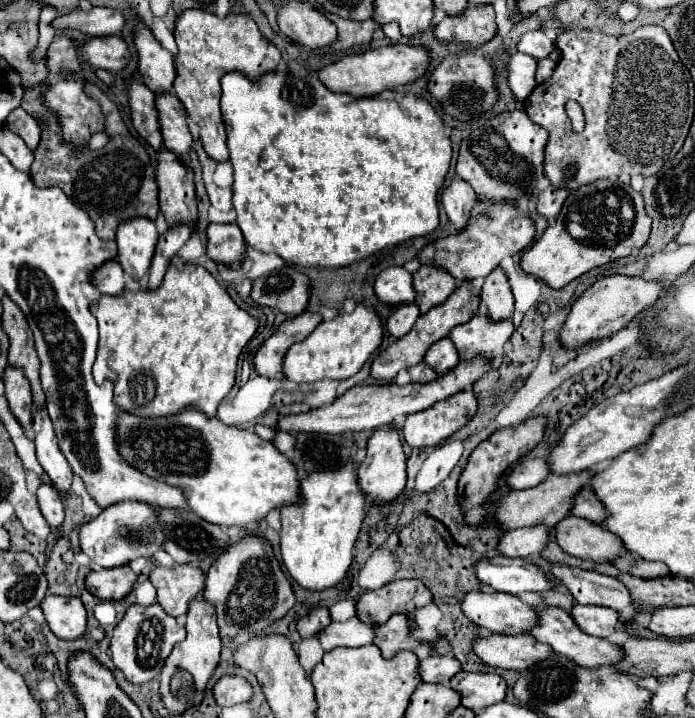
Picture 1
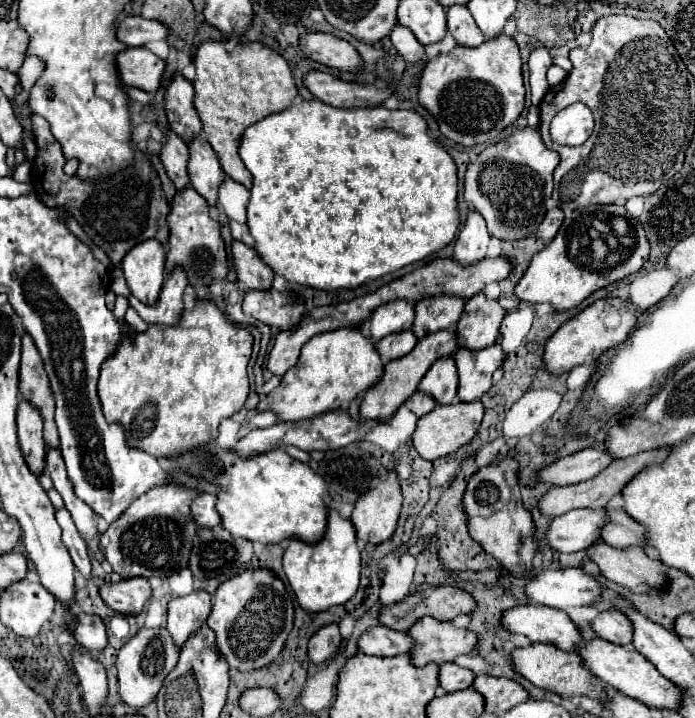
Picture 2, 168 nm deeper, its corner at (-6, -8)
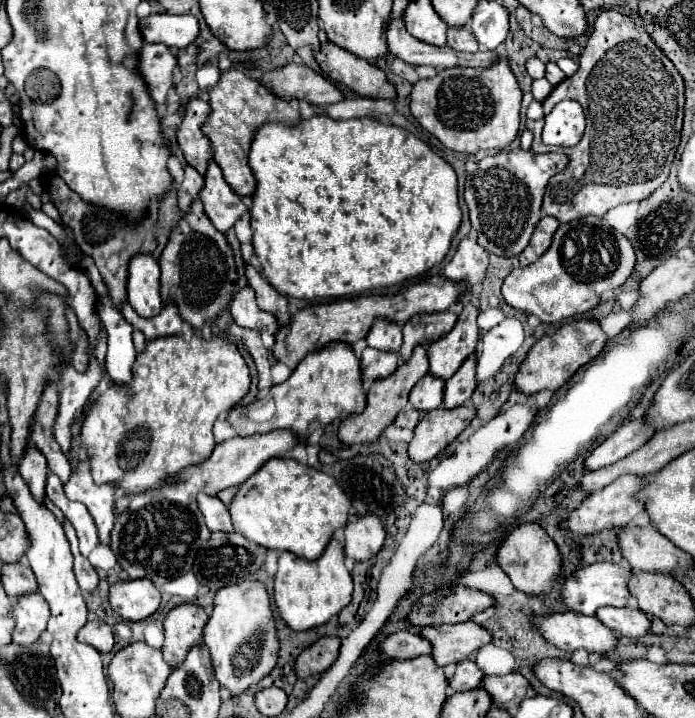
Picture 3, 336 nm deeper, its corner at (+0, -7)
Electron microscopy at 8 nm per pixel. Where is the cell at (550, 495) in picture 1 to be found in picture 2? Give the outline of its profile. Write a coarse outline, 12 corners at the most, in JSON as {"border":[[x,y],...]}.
{"border":[[667,449],[617,459],[599,475],[553,487],[539,499],[547,517],[607,507],[613,495]]}

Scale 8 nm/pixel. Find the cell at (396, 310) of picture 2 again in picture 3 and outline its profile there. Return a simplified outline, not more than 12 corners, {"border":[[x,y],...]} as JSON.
{"border":[[377,320],[367,334],[375,350],[399,352],[401,326]]}

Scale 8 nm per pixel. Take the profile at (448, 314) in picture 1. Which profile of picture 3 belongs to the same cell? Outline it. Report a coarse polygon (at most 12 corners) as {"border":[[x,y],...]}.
{"border":[[423,346],[367,392],[367,406],[339,426],[345,446],[373,444],[429,372]]}

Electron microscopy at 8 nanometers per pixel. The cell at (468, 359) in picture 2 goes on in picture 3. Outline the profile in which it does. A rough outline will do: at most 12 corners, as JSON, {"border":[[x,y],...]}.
{"border":[[475,356],[445,380],[443,406],[457,408],[477,386]]}

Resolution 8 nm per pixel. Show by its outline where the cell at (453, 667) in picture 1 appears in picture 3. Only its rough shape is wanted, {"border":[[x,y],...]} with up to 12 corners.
{"border":[[473,660],[457,664],[449,686],[465,692],[481,686],[483,670]]}

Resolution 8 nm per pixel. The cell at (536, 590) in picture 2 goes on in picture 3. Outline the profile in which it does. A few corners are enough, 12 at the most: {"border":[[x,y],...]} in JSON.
{"border":[[611,562],[563,582],[567,608],[593,616],[627,606],[631,568]]}

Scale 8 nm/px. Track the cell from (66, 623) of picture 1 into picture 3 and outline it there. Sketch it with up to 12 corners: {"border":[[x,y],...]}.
{"border":[[87,622],[77,634],[101,654],[111,652],[115,640],[109,624]]}

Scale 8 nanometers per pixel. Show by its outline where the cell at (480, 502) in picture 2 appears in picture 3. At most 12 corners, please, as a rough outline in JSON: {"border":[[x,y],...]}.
{"border":[[521,524],[497,562],[519,592],[545,596],[561,580],[557,544]]}

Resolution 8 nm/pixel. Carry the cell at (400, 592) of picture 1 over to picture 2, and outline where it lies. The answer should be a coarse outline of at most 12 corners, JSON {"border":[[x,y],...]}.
{"border":[[459,587],[419,589],[383,605],[379,623],[407,631],[429,615],[449,621],[475,601]]}

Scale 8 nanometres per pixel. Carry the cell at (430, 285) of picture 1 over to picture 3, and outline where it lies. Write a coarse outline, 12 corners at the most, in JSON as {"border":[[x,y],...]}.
{"border":[[453,312],[423,314],[403,326],[403,358],[449,334]]}

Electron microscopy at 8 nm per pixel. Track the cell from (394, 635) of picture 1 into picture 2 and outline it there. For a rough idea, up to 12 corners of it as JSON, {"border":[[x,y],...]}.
{"border":[[433,617],[411,625],[411,663],[441,665],[471,653],[477,637]]}

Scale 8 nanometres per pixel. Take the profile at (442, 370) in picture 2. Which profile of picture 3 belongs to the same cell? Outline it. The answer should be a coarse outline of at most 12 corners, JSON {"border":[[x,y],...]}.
{"border":[[423,376],[409,402],[419,412],[443,404],[443,380]]}

